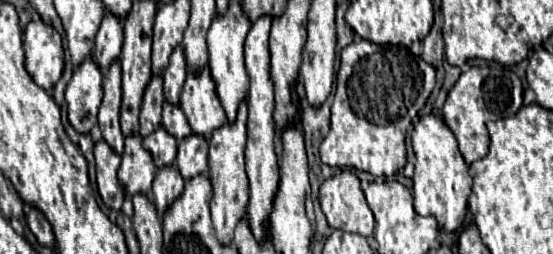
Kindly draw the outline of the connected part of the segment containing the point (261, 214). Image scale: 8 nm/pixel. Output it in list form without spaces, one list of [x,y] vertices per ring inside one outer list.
[[[259,16],[245,40],[245,68],[249,74],[249,120],[247,120],[247,148],[245,148],[245,162],[247,162],[247,176],[251,184],[247,218],[255,238],[263,238],[263,224],[269,220],[269,212],[273,206],[273,196],[279,184],[279,166],[277,166],[277,150],[275,150],[275,88],[271,80],[271,54],[269,54],[269,30],[271,30],[271,16]]]

